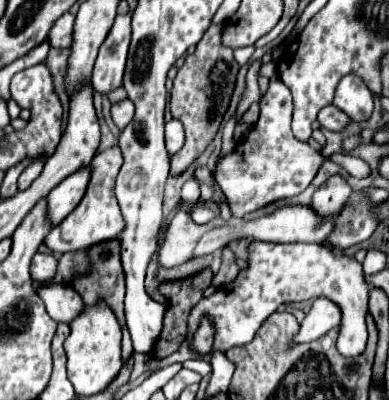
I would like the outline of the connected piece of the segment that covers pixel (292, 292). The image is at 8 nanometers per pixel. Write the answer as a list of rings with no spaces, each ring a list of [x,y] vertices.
[[[253,241],[249,243],[247,251],[247,267],[239,271],[239,275],[217,289],[213,295],[203,297],[189,313],[187,323],[187,343],[193,341],[197,329],[201,327],[203,319],[209,319],[213,323],[215,335],[213,335],[213,349],[227,351],[231,347],[247,345],[261,323],[277,311],[283,303],[297,303],[309,299],[309,291],[319,291],[319,295],[335,301],[341,311],[341,329],[337,339],[337,349],[345,357],[357,357],[365,351],[367,345],[367,327],[365,327],[365,315],[367,315],[367,281],[361,271],[361,263],[355,257],[345,255],[341,249],[335,249],[331,245],[319,245],[319,243],[285,243],[289,247],[283,247],[281,243],[263,243]]]

